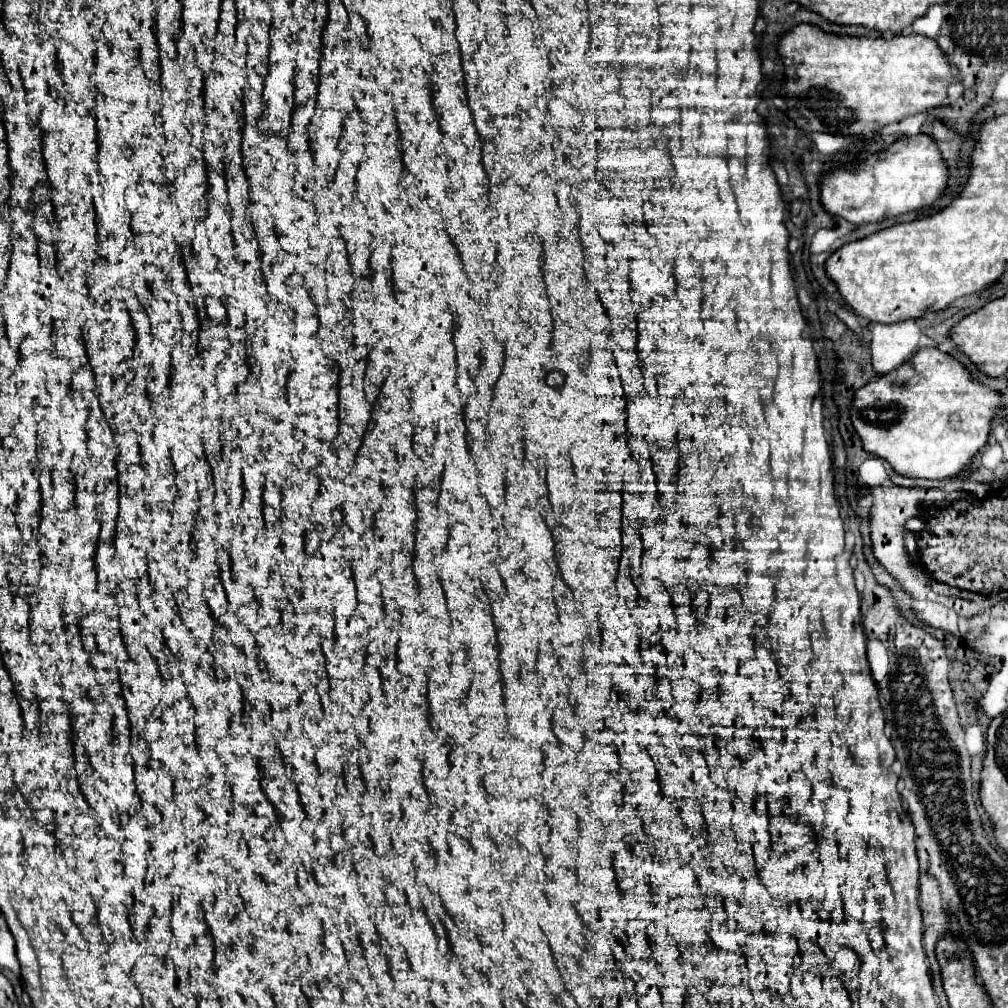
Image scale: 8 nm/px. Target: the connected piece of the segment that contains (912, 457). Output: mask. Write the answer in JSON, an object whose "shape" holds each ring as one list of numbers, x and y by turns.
{"shape":[[921,348,911,356,911,360,867,382,853,394,851,424,861,438,863,450,887,460,897,474,907,478,943,480,957,476,973,460,979,448,987,444,989,424,1001,402,1001,394,971,380,965,366,949,354,943,354,937,348]]}

